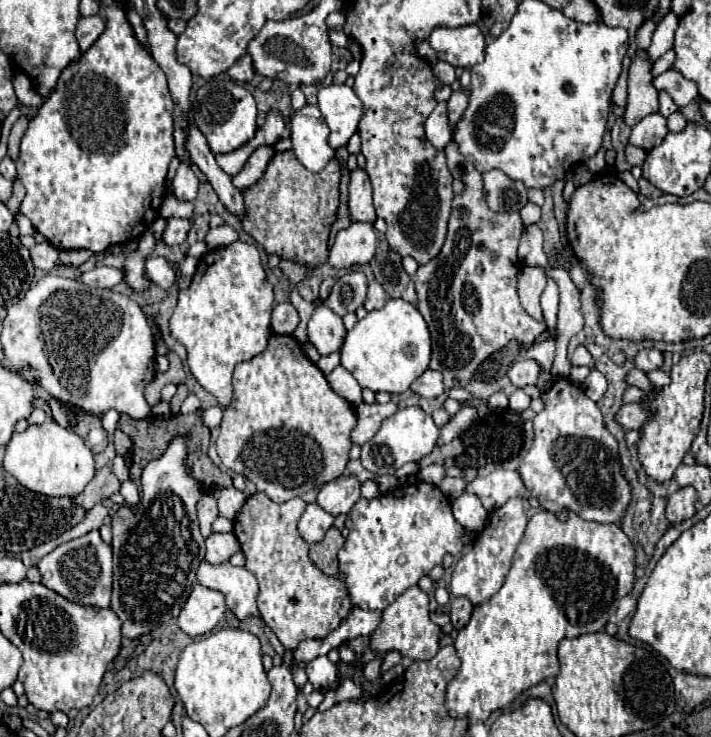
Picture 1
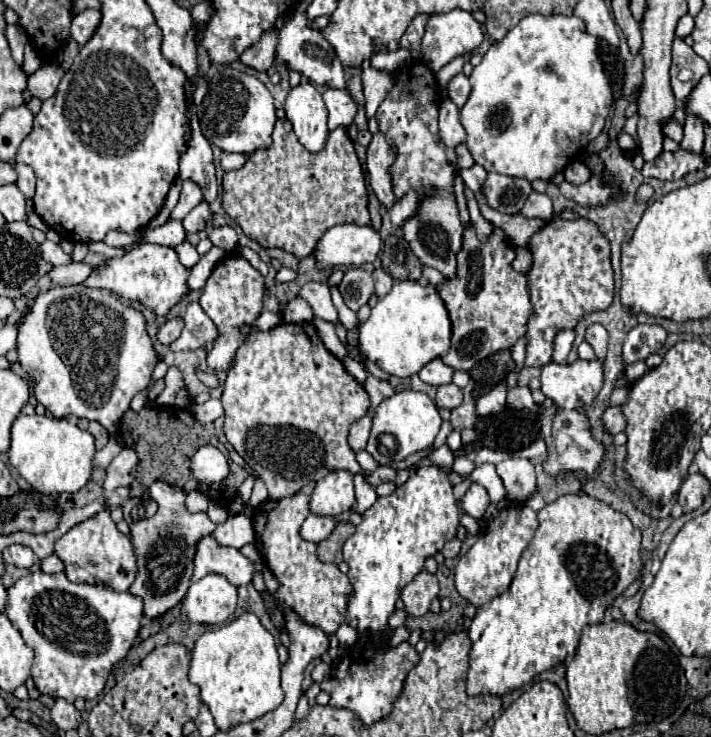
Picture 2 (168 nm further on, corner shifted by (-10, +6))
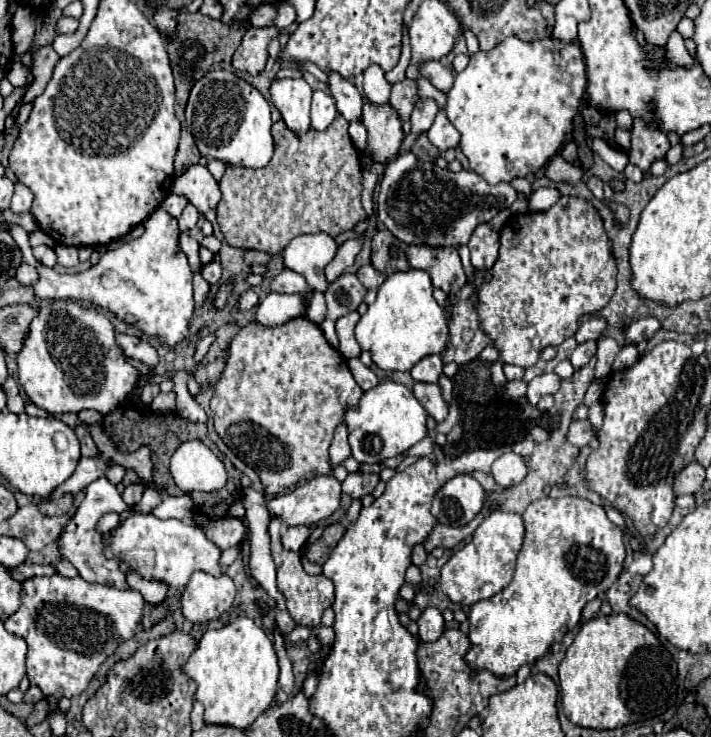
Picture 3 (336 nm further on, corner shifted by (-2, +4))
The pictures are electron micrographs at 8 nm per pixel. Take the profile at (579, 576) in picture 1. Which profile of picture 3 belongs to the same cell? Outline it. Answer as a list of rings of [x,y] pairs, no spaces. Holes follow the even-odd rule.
[[[571,495],[557,499],[543,497],[533,501],[525,509],[523,523],[525,539],[517,555],[517,569],[513,581],[491,599],[479,601],[471,607],[469,639],[473,647],[465,655],[465,661],[473,671],[487,669],[501,677],[517,673],[519,667],[525,663],[535,663],[539,657],[547,653],[551,643],[561,641],[565,633],[581,621],[583,607],[601,591],[609,589],[623,571],[625,561],[623,531],[607,519],[603,505],[595,505],[589,499],[579,499]]]

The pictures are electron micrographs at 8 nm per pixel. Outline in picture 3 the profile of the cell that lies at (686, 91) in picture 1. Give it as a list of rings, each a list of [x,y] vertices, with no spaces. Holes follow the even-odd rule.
[[[673,31],[671,37],[669,37],[669,41],[667,41],[667,63],[669,63],[671,67],[677,67],[677,65],[689,67],[689,65],[695,63],[693,57],[691,57],[691,55],[687,53],[687,49],[685,49],[683,37],[681,37],[677,31]]]

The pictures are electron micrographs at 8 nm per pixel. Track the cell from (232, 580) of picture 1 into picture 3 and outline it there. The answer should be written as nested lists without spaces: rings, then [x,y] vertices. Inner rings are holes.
[[[133,513],[129,515],[125,521],[119,521],[119,525],[107,533],[103,533],[103,543],[105,543],[105,557],[109,559],[117,559],[127,563],[135,573],[139,573],[139,577],[143,579],[153,579],[153,581],[161,581],[165,585],[169,585],[171,589],[181,589],[187,585],[189,577],[193,571],[205,571],[211,575],[221,575],[223,569],[219,567],[219,557],[221,557],[221,549],[215,547],[209,539],[205,539],[205,533],[201,527],[197,527],[193,521],[189,519],[157,519],[151,513]]]

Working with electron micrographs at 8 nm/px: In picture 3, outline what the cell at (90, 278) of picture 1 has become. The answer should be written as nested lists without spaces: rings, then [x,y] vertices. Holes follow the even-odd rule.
[[[23,263],[23,265],[19,265],[19,269],[17,269],[17,273],[15,273],[15,279],[17,279],[21,285],[35,285],[35,283],[39,281],[39,275],[37,275],[35,267]]]

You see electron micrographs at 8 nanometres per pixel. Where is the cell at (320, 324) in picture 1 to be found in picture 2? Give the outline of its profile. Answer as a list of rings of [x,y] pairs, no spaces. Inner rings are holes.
[[[307,283],[301,287],[299,293],[313,309],[313,313],[333,325],[339,325],[339,315],[337,315],[337,307],[331,301],[331,293],[329,287],[325,283]]]

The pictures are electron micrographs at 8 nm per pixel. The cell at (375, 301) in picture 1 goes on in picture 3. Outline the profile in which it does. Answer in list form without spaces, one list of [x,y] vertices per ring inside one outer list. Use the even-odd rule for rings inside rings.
[[[363,265],[363,267],[359,267],[357,277],[359,277],[359,281],[361,281],[367,289],[371,289],[371,291],[377,291],[379,285],[385,281],[385,275],[379,273],[373,265]]]

